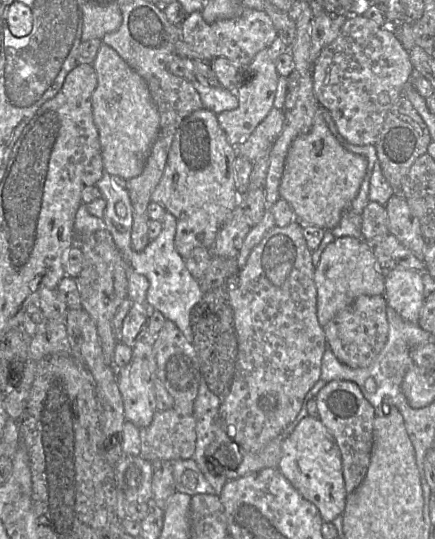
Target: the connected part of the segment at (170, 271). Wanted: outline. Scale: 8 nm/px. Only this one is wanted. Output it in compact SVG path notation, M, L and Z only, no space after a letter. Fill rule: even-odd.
M104 172L102 178L95 185L101 192L101 197L106 201L106 207L102 218L97 218L88 213L86 204L81 204L76 212L74 234L81 241L94 233L104 229L108 231L119 251L129 265L139 274L144 275L149 287L146 293L147 303L151 310L161 312L164 317L172 321L183 333L189 342L193 342L193 334L190 326L190 311L202 298L203 292L199 281L196 280L186 267L185 260L181 257L174 245L177 221L170 213L166 212L162 219L162 230L157 238L150 240L144 250L137 252L131 247L131 228L133 223L132 204L129 193L125 188L112 180L112 175ZM115 204L125 204L127 214L119 217L115 211Z

